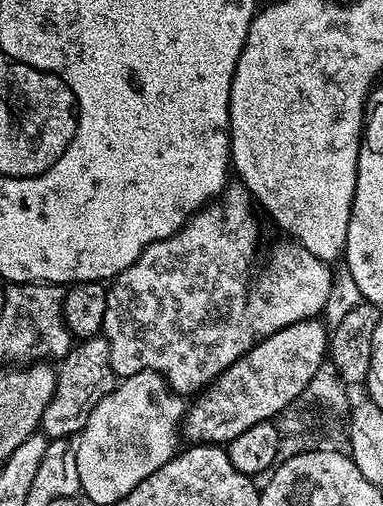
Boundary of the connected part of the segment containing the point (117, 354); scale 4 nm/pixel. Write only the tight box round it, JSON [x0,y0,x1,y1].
[101,181,334,397]

